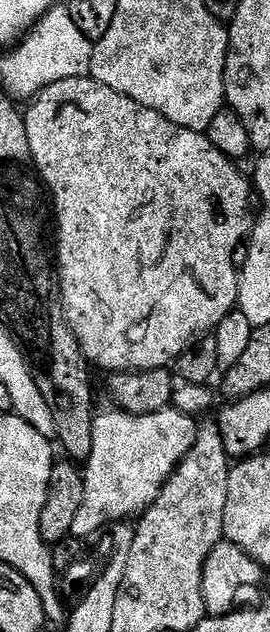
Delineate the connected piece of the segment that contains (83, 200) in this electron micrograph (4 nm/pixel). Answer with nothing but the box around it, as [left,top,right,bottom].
[23,75,253,374]

